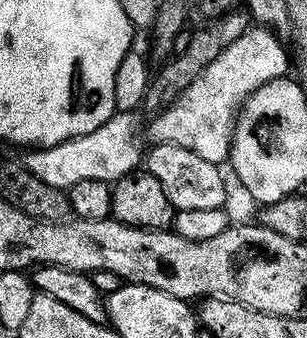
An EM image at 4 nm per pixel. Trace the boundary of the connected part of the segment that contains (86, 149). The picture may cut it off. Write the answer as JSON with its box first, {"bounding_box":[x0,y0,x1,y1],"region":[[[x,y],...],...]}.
{"bounding_box":[23,112,143,188],"region":[[[117,112],[87,136],[34,149],[26,153],[29,155],[23,161],[24,169],[39,176],[39,180],[58,188],[74,186],[79,184],[79,180],[103,180],[112,184],[124,174],[138,169],[143,162],[143,149],[137,139],[137,126],[133,123],[133,117],[129,112]]]}

